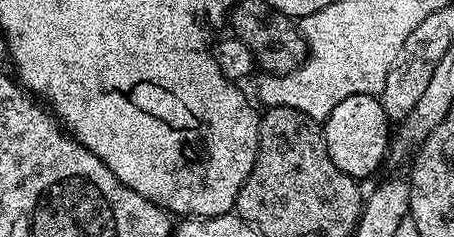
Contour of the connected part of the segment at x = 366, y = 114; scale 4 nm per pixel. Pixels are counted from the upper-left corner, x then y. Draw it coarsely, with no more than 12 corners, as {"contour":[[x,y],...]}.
{"contour":[[352,94],[321,130],[332,162],[359,182],[392,144],[381,99]]}

